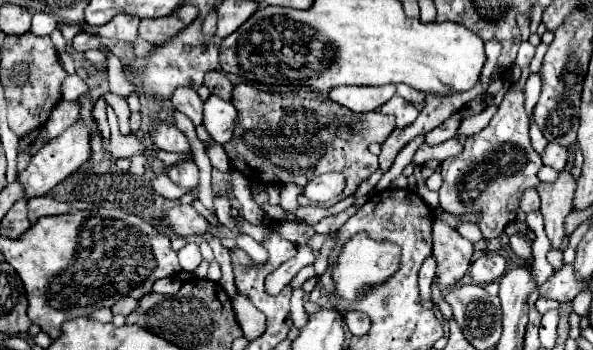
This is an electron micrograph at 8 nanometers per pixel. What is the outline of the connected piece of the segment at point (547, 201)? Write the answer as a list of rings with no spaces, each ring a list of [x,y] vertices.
[[[570,149],[570,163],[560,173],[560,177],[552,185],[542,183],[538,187],[538,195],[542,199],[540,211],[544,215],[544,227],[546,227],[546,235],[550,239],[552,249],[560,249],[562,241],[566,239],[564,219],[572,211],[572,199],[574,199],[574,193],[576,193],[576,181],[568,175],[572,161],[574,161],[574,153]]]

